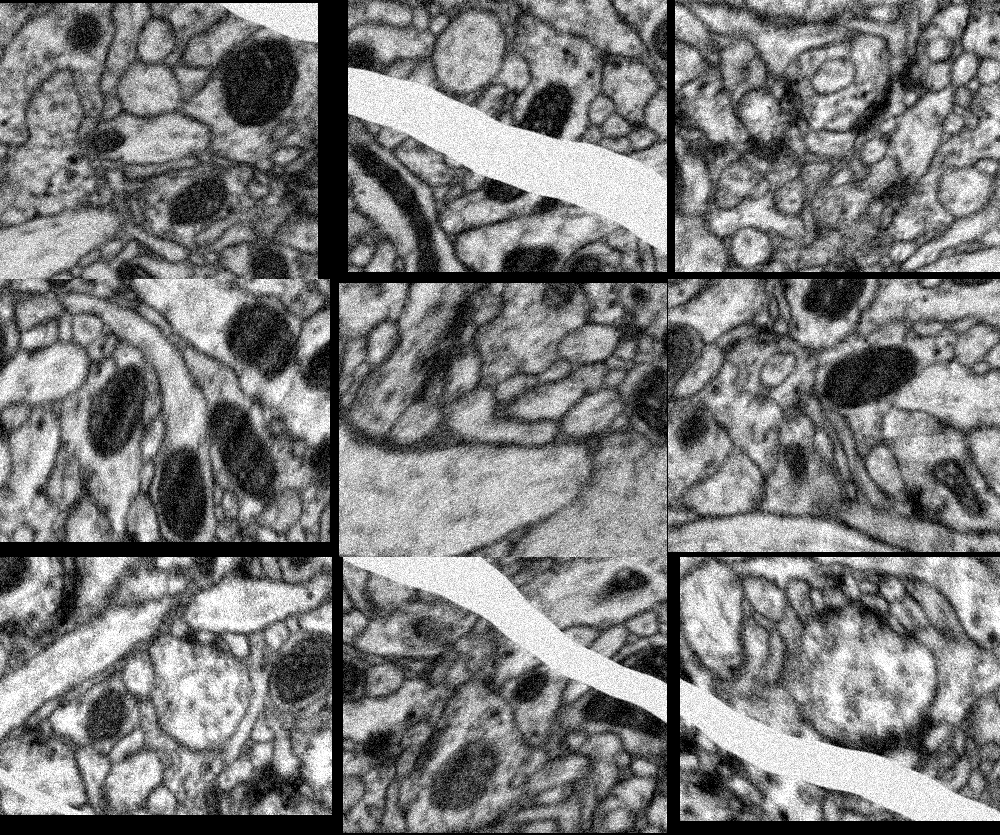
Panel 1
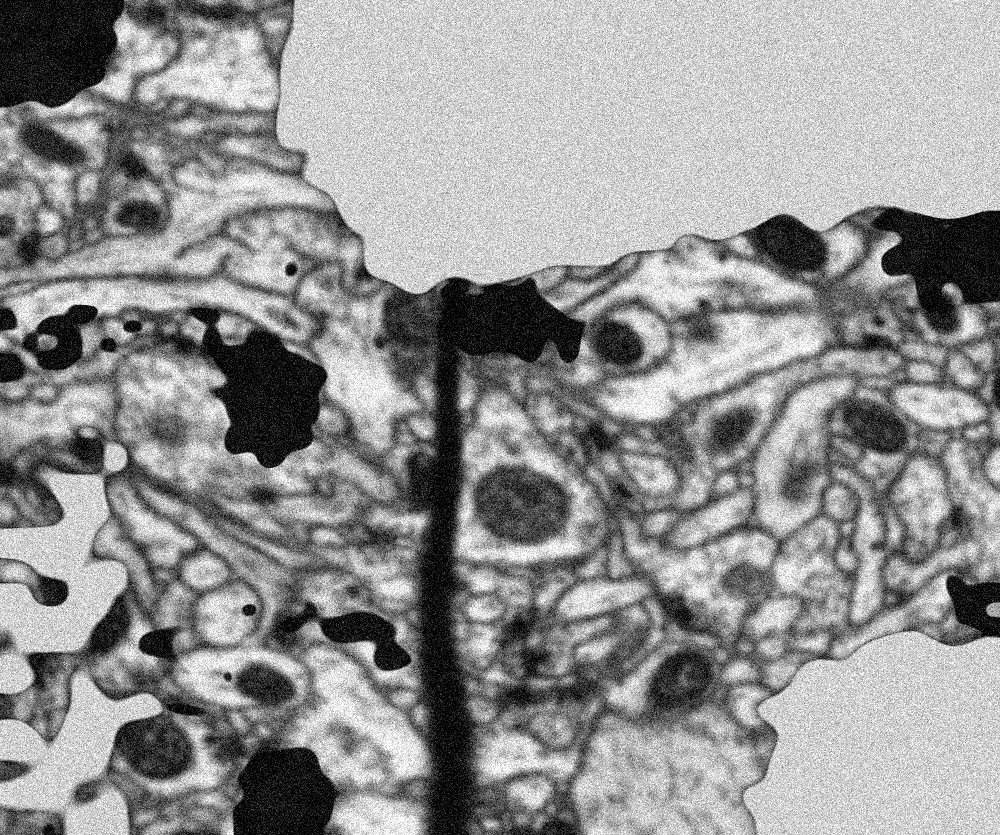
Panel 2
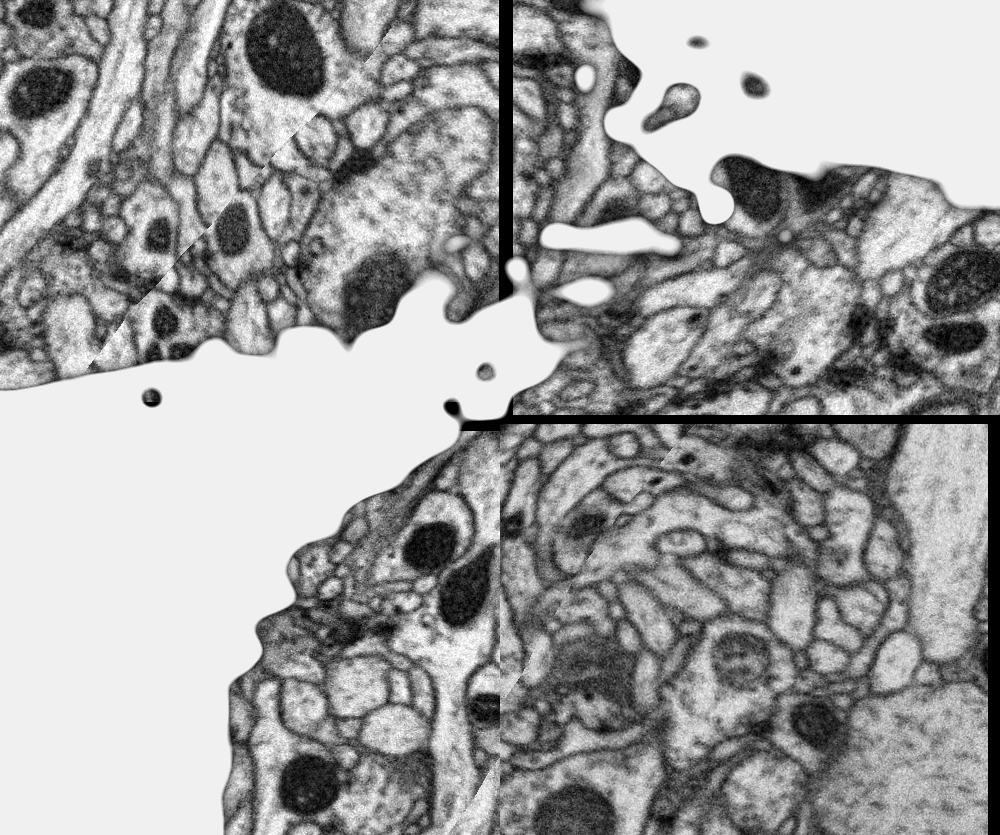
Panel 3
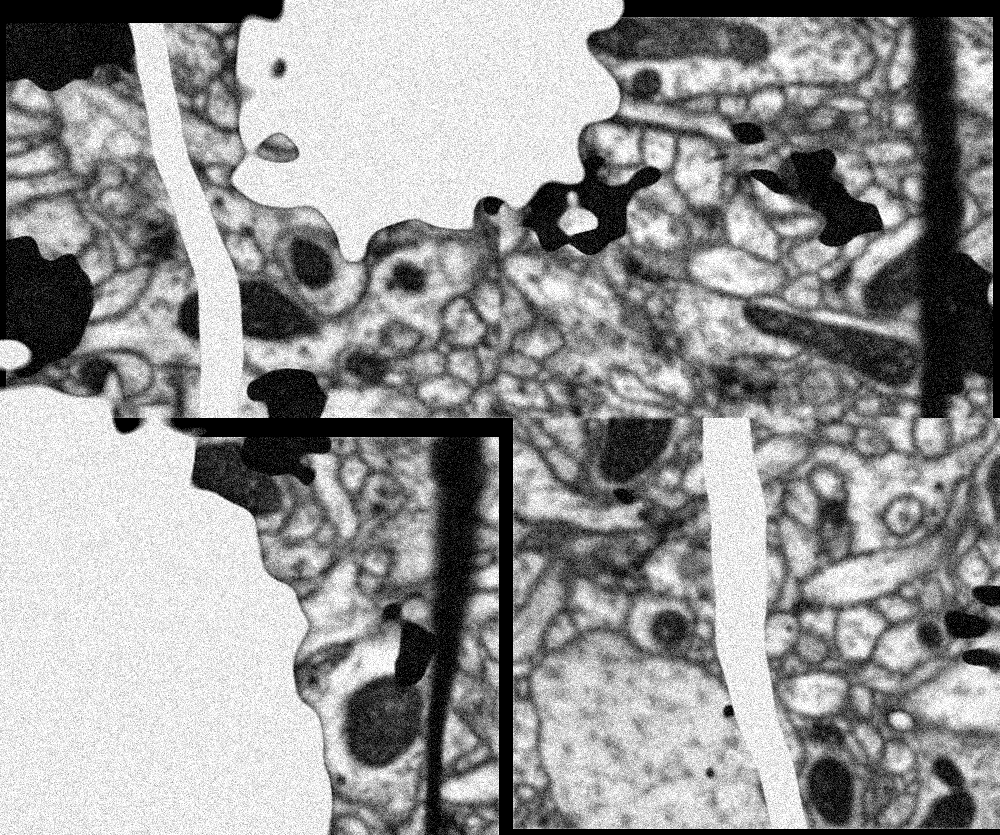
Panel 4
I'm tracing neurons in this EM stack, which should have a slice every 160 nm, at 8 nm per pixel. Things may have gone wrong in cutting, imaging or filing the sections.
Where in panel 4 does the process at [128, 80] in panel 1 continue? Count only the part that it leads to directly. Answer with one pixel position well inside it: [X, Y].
[699, 171]

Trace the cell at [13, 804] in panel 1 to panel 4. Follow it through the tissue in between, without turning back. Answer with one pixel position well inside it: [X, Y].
[50, 230]

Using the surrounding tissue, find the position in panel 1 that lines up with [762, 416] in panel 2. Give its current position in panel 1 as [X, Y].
[211, 417]

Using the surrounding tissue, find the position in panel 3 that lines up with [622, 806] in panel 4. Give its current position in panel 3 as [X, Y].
[957, 820]

